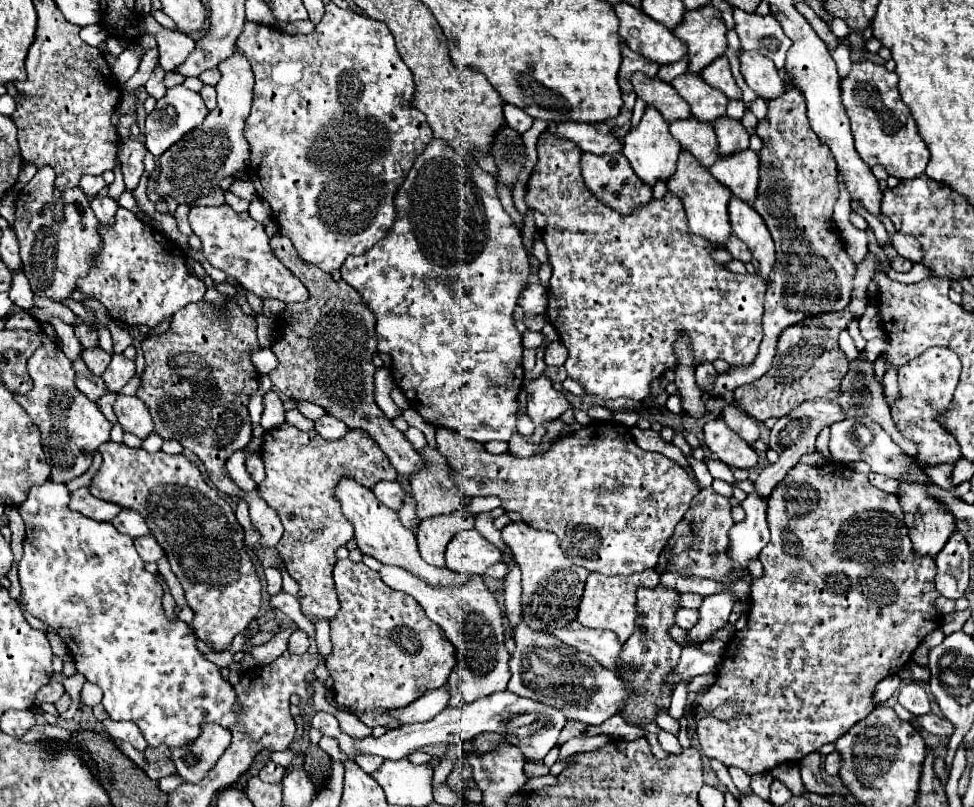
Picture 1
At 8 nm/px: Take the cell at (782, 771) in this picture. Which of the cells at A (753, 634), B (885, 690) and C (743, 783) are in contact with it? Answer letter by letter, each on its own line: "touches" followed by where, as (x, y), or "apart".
A: touches (782, 763)
B: apart
C: apart

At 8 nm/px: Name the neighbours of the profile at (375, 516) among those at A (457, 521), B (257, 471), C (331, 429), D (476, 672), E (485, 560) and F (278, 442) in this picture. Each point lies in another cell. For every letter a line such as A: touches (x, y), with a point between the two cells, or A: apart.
A: touches (421, 555)
B: apart
C: apart
D: touches (425, 579)
E: touches (456, 571)
F: touches (340, 504)

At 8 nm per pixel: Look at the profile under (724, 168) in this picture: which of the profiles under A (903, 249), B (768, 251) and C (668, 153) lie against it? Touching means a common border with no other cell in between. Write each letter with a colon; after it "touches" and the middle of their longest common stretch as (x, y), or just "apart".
A: apart
B: touches (742, 200)
C: apart

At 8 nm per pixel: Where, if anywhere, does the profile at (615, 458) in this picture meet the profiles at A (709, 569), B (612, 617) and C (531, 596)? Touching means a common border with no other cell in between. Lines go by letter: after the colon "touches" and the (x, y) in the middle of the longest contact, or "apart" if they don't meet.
A: touches (680, 520)
B: touches (621, 575)
C: touches (558, 543)

